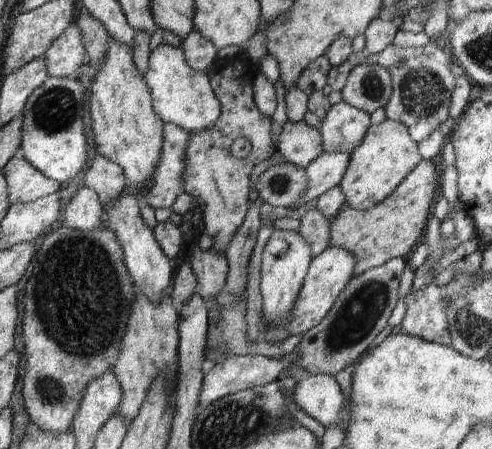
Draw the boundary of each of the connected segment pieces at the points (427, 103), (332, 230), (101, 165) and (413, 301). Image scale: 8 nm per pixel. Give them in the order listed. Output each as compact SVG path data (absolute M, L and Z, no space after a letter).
M430 41L424 47L403 48L392 44L376 54L366 49L353 52L340 66L330 69L327 76L328 86L332 90L342 90L349 72L361 63L378 65L388 70L393 87L384 108L385 118L404 124L416 144L428 138L449 117L456 76L450 71L453 62L448 58L444 46Z
M423 160L382 202L366 210L341 208L330 220L328 247L342 247L353 255L353 276L361 275L394 257L403 257L420 240L427 218L434 211L440 182L439 161Z
M97 152L92 164L86 167L83 178L86 187L96 191L102 206L111 202L126 188L125 176L119 164Z
M430 283L423 289L410 292L404 301L407 311L399 332L428 342L451 346L448 330L447 302L449 291Z

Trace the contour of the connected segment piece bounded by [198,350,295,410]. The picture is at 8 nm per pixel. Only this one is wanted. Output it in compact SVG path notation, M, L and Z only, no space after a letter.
M295 350L290 356L280 360L274 360L264 355L232 355L231 357L226 357L223 361L218 361L203 376L198 410L210 406L214 401L224 398L226 395L233 395L244 389L264 388L269 384L276 383L281 370L284 367L291 366L294 359Z

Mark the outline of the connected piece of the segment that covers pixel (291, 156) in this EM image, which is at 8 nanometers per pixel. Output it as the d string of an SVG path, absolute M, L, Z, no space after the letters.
M287 121L278 134L276 150L289 163L305 169L323 152L319 129L312 128L306 121L297 123Z

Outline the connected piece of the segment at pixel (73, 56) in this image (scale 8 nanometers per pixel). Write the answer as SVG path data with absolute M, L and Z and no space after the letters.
M72 22L46 49L42 60L50 77L67 77L80 68L84 52L80 29Z

